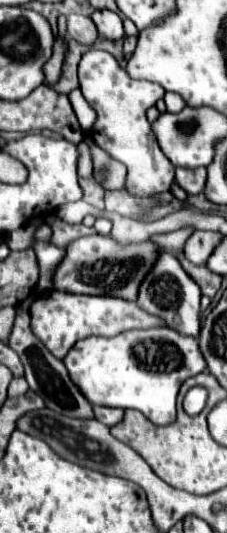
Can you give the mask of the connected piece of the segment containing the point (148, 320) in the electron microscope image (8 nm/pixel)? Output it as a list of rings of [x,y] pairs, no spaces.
[[[50,289],[48,293],[42,293],[30,307],[32,315],[32,331],[34,335],[58,357],[64,359],[64,355],[70,351],[70,347],[88,337],[88,335],[104,335],[112,337],[128,329],[148,329],[148,327],[166,327],[160,317],[152,317],[150,313],[144,313],[136,301],[120,301],[118,297],[98,297],[98,295],[72,295],[66,291]]]

